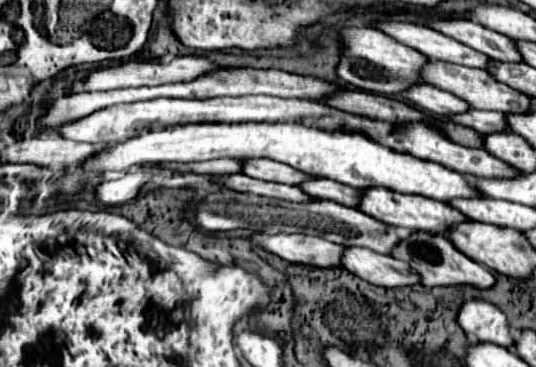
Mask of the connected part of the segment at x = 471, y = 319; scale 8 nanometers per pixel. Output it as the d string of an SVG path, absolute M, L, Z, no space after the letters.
M466 299L458 309L458 323L470 339L492 341L500 347L512 347L512 335L506 315L484 299Z

